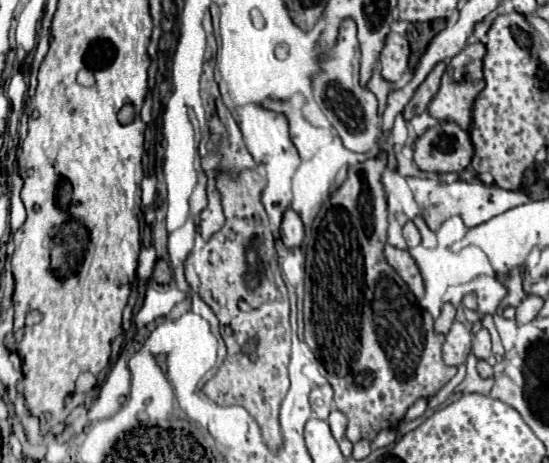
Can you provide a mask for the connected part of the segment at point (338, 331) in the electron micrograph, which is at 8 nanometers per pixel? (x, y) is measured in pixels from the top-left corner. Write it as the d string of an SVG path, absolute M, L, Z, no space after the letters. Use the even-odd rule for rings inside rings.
M368 159L348 169L344 185L322 205L314 219L312 245L306 249L306 295L304 295L304 339L316 339L324 377L334 389L334 407L348 417L346 439L372 441L382 429L394 427L418 397L438 393L456 373L442 361L444 335L436 335L432 317L424 311L408 285L384 257L388 213L380 183L386 159Z

